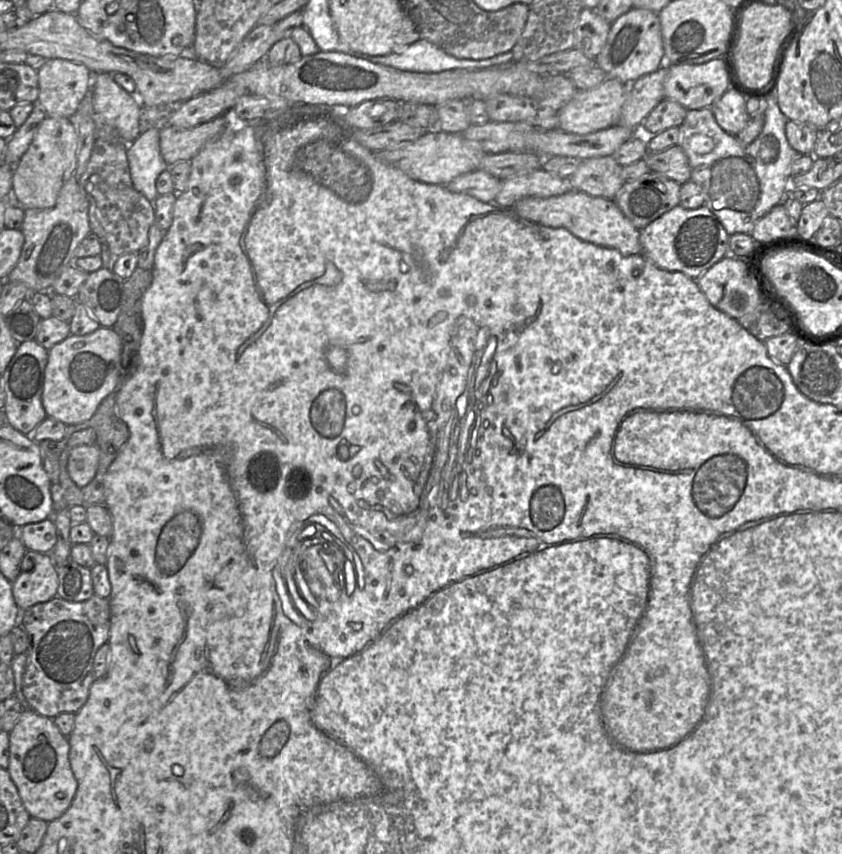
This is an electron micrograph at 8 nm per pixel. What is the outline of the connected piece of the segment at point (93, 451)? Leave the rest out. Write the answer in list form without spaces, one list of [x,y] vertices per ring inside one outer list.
[[[96,443],[74,447],[67,463],[67,470],[72,481],[79,487],[89,484],[98,470],[99,459],[100,449]]]

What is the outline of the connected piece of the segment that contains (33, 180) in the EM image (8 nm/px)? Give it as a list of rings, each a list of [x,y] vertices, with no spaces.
[[[46,117],[28,150],[14,167],[12,180],[13,201],[25,209],[50,209],[56,204],[64,184],[74,176],[77,169],[78,134],[69,118]]]

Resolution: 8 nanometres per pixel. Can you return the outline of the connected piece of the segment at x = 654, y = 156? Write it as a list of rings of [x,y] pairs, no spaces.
[[[678,146],[669,147],[661,152],[650,152],[642,158],[653,172],[678,182],[680,185],[691,179],[691,168],[683,149]]]

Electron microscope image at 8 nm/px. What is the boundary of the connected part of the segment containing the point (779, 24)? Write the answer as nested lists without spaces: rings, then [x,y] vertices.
[[[752,3],[743,10],[738,36],[730,53],[730,63],[745,86],[759,88],[768,82],[778,46],[787,35],[789,27],[789,12],[783,6]]]

